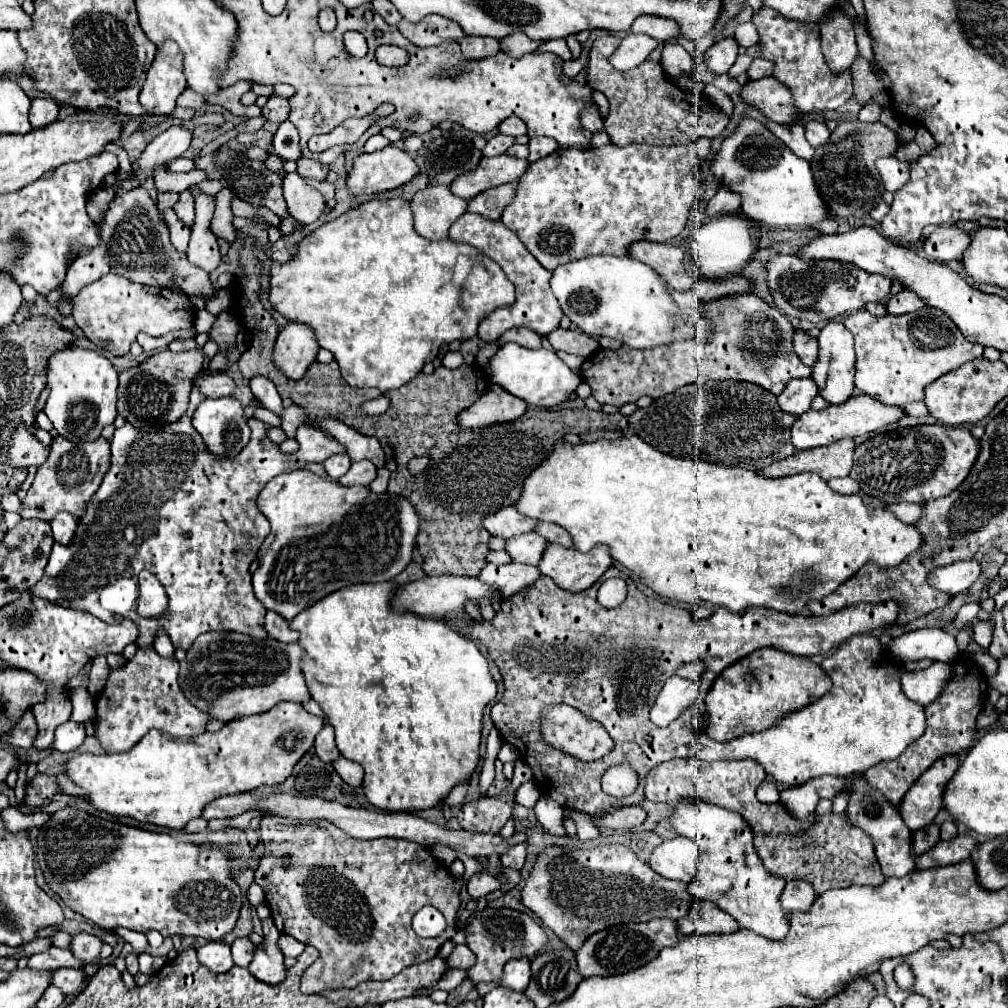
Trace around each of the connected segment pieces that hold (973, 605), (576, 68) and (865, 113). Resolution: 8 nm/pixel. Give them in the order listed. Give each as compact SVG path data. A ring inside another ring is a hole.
M966 602L966 604L960 608L960 612L958 612L956 620L954 620L954 626L956 626L956 628L964 628L964 626L968 626L970 622L976 620L976 616L978 616L980 610L982 610L980 602Z
M582 50L580 60L566 60L566 62L562 64L562 72L564 72L568 78L573 79L574 76L584 68L584 64L586 64L586 52Z
M870 100L870 102L860 110L858 118L860 118L862 122L878 122L878 118L880 118L880 110L882 110L882 106L876 104L874 100Z

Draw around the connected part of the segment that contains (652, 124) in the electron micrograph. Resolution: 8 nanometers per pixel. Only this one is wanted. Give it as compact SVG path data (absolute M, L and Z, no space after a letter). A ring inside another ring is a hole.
M618 36L596 38L590 50L588 84L592 90L604 92L610 102L610 114L606 118L606 132L618 146L626 144L654 144L654 146L680 146L694 142L700 136L722 136L728 126L728 116L716 108L704 94L692 94L670 82L658 62L646 60L634 70L618 72L610 66L608 56L618 46Z

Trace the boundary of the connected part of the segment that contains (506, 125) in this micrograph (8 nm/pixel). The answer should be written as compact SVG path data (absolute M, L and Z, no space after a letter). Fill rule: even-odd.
M510 116L510 118L506 118L506 120L504 120L504 122L498 126L498 130L500 130L502 134L520 136L520 134L526 134L526 124L524 124L520 118Z

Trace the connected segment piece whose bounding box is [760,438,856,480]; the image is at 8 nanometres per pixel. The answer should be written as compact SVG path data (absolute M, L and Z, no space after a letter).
M844 438L830 446L796 452L784 460L772 462L760 474L766 478L782 478L782 476L792 476L800 472L814 472L824 480L834 476L848 476L852 468L854 446L856 444L852 438Z

